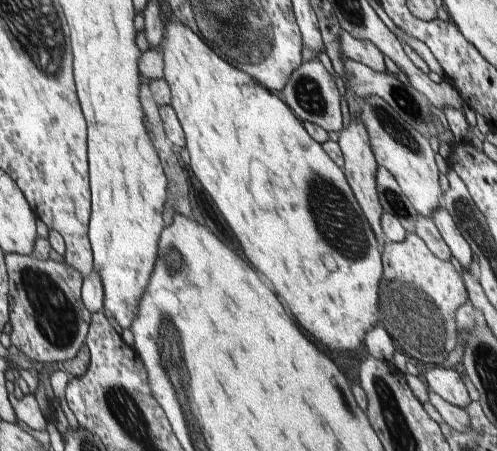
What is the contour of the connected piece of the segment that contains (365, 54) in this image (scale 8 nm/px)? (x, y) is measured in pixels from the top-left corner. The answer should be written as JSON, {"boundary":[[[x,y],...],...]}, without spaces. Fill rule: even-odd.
{"boundary":[[[342,29],[340,31],[340,44],[344,59],[361,62],[376,72],[387,71],[383,52],[380,52],[373,42],[355,39]]]}

